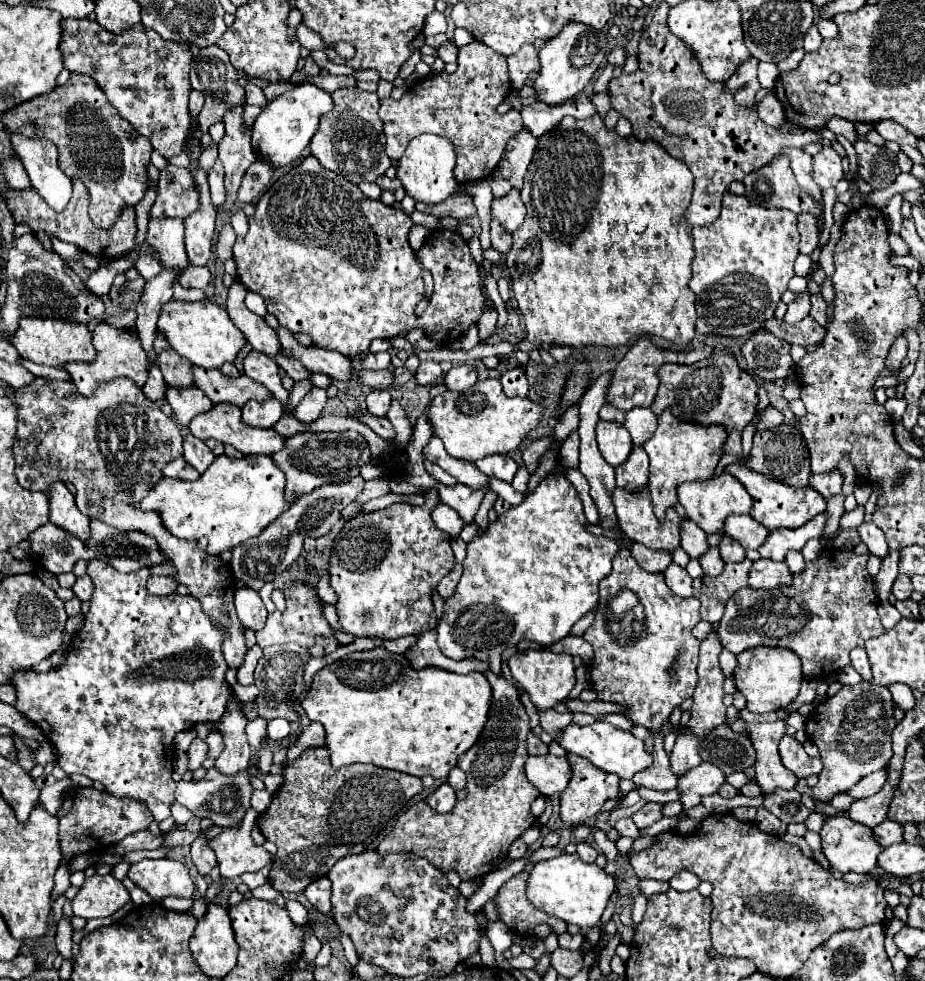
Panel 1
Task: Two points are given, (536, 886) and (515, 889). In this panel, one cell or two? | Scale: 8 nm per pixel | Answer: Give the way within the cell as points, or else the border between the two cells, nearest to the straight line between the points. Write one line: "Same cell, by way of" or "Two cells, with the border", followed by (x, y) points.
Two cells, with the border (527, 870), (528, 878), (525, 890), (527, 900), (536, 909), (559, 919)

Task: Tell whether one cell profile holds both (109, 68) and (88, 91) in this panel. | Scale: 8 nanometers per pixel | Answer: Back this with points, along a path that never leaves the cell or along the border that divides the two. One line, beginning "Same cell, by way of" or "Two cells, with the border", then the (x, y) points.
Two cells, with the border (72, 73), (84, 74), (95, 80), (99, 88), (105, 93), (107, 100), (119, 111), (119, 114), (139, 134), (142, 134), (151, 141)

